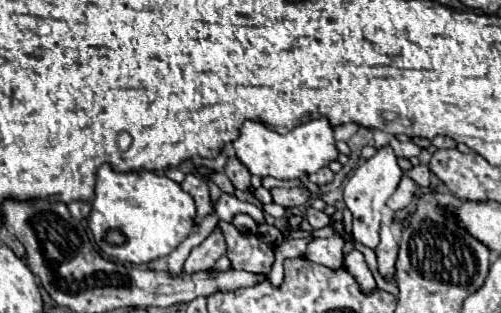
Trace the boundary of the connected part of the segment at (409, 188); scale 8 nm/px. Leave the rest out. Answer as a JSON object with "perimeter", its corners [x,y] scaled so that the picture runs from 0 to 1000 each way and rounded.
{"perimeter":[[[804,562],[796,601],[792,601],[788,620],[772,639],[772,658],[776,658],[780,671],[804,671],[808,658],[820,652],[820,639],[824,639],[828,620],[832,620],[832,607],[836,607],[832,581],[820,575],[816,562]]]}

